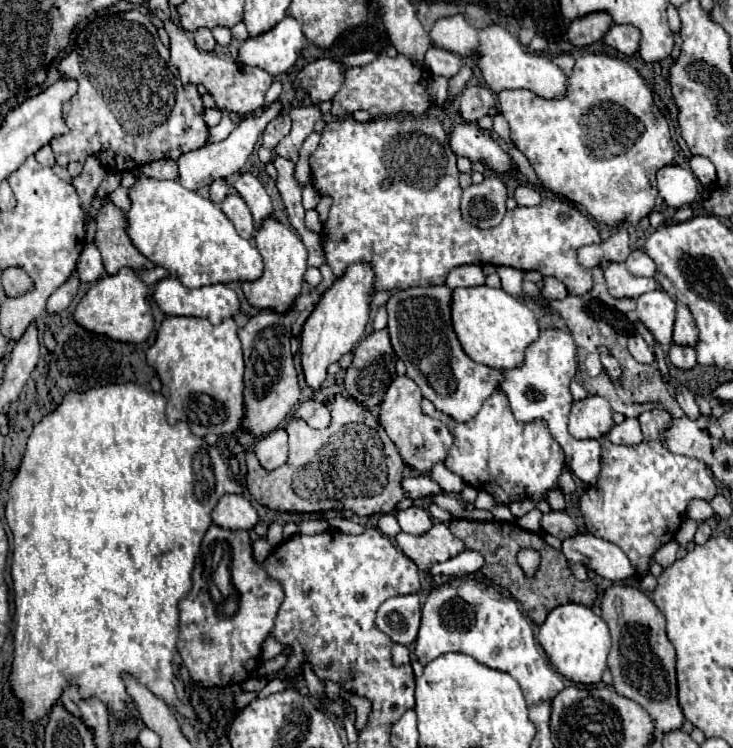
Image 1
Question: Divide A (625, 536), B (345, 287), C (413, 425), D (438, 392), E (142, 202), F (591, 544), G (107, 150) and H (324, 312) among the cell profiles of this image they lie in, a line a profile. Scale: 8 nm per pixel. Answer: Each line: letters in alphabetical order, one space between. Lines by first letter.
A
B H
C
D
E
F
G

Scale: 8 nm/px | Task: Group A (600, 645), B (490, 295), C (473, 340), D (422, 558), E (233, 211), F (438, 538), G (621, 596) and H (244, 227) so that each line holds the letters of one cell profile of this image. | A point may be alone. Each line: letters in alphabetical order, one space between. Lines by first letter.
A
B C
D F
E H
G

